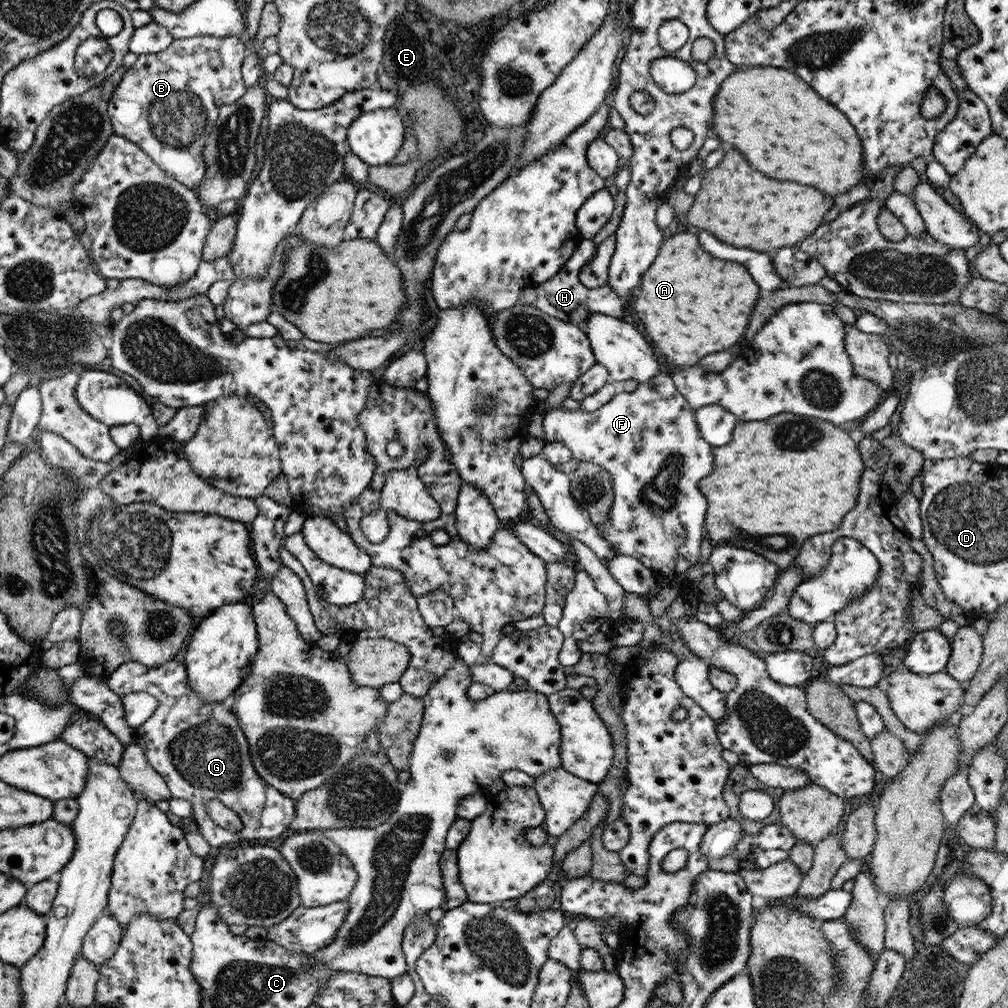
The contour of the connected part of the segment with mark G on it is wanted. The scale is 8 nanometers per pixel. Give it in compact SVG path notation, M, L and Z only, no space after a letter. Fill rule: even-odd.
M176 660L159 667L149 667L138 661L128 661L112 672L105 683L118 696L126 696L129 692L147 692L157 698L154 714L138 728L134 728L133 742L146 755L150 766L166 781L174 798L184 799L193 804L193 818L197 830L214 849L236 843L238 840L276 839L286 834L296 816L296 801L272 785L269 785L257 772L250 758L247 735L239 723L238 717L224 708L223 703L205 701L190 685L187 677L187 665ZM218 800L229 808L235 822L241 827L233 832L231 827L224 828L216 824L208 816L207 802Z

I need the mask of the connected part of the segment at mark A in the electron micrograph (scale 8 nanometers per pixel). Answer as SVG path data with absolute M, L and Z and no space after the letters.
M682 231L662 243L658 258L652 262L646 274L642 275L640 296L634 302L634 310L638 312L644 328L648 330L654 348L658 348L660 354L668 358L666 362L682 368L696 365L706 354L722 352L734 346L746 332L758 296L758 286L754 284L754 280L742 264L712 258L698 244L696 234Z

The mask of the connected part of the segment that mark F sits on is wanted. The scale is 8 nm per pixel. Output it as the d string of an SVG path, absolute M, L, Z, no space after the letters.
M668 373L656 374L648 382L642 382L634 392L619 392L607 404L592 412L582 409L570 411L550 409L544 415L544 432L547 443L565 444L580 461L598 463L613 476L614 501L607 521L598 528L601 537L611 544L618 555L637 558L662 581L676 583L680 593L697 595L695 588L682 591L679 575L699 562L700 545L705 533L706 498L700 494L700 478L712 472L713 446L702 439L696 423L695 409L675 388Z

